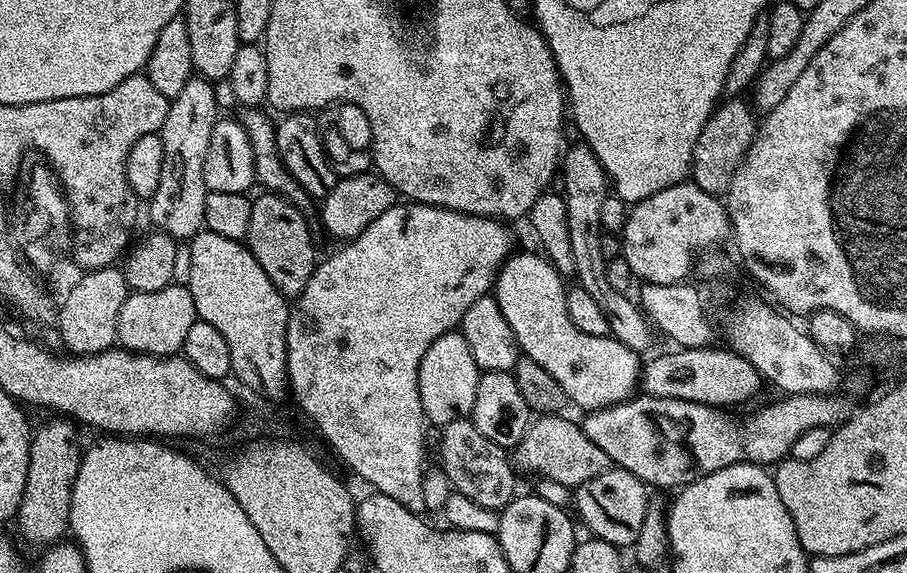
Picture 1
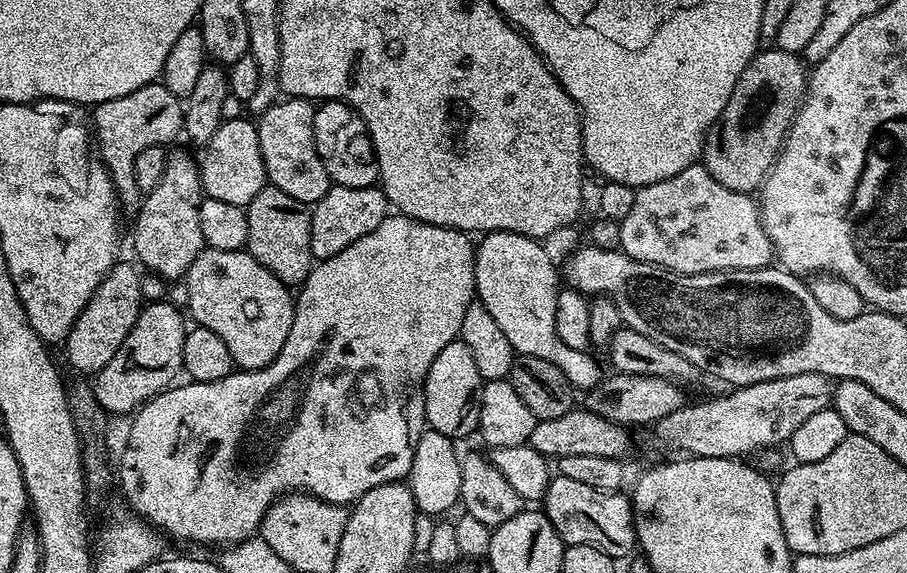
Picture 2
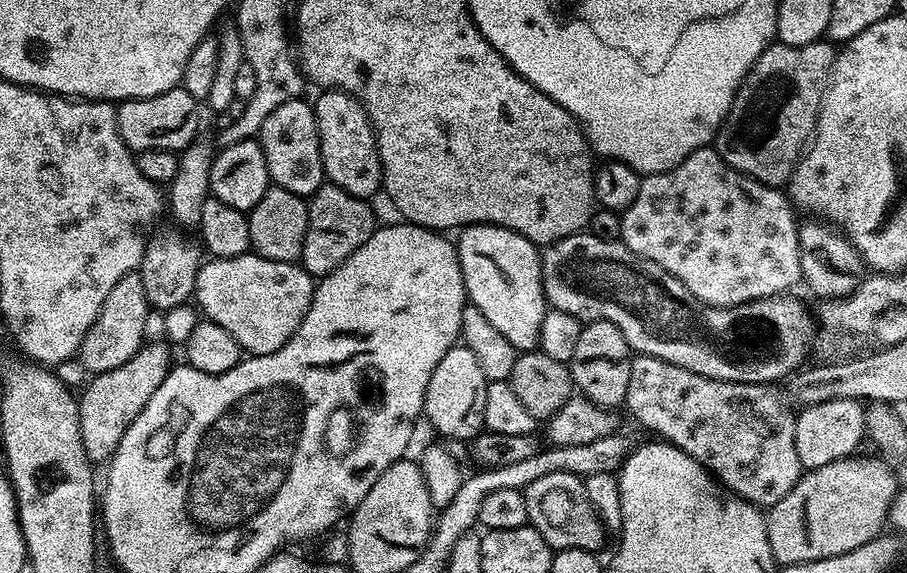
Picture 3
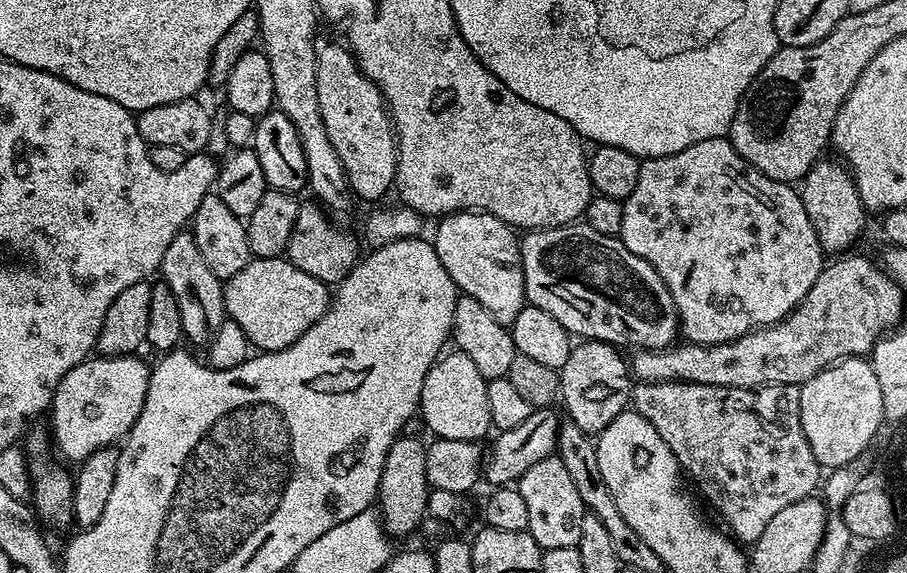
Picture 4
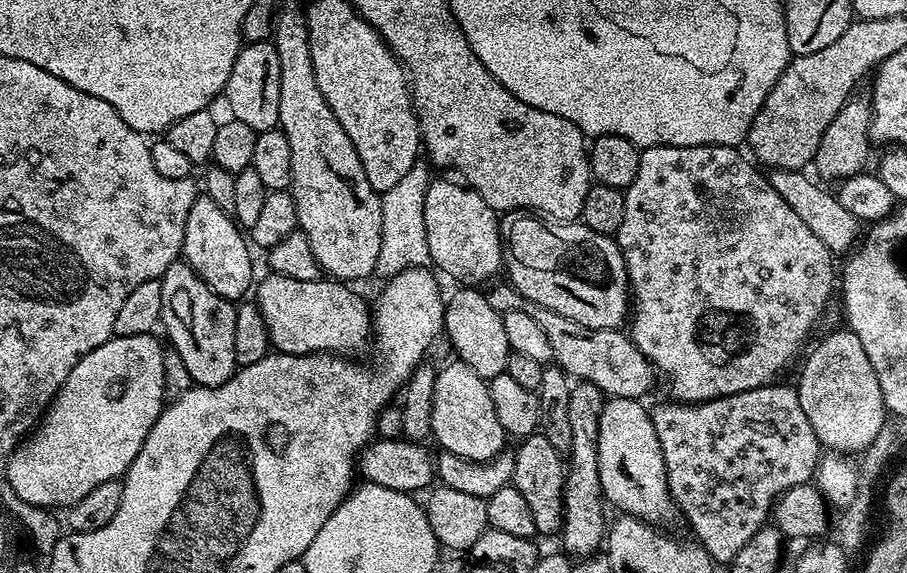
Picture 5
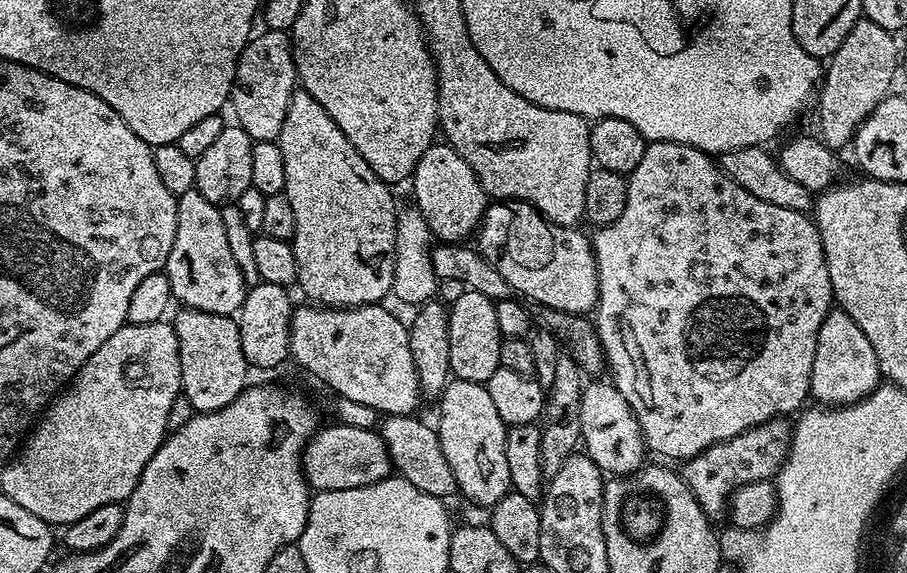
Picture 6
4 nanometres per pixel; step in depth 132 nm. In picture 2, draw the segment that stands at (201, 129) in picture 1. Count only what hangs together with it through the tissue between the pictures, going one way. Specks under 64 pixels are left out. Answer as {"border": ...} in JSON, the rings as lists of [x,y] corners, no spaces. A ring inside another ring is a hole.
{"border":[[[168,152],[166,171],[162,173],[162,182],[154,191],[147,193],[135,213],[136,225],[132,228],[132,248],[136,251],[135,259],[139,261],[149,273],[159,276],[165,282],[187,277],[194,258],[203,252],[206,245],[202,238],[202,225],[198,223],[198,210],[202,199],[200,186],[200,166],[197,157],[192,157],[188,152]]]}

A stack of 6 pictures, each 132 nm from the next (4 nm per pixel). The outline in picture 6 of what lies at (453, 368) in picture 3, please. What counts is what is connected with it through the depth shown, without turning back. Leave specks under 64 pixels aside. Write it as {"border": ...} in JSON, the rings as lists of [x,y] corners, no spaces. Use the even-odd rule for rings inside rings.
{"border":[[[455,378],[449,379],[444,392],[438,397],[440,404],[440,424],[435,425],[436,433],[442,446],[442,454],[446,454],[446,462],[456,479],[459,495],[473,500],[476,504],[491,506],[497,504],[512,486],[510,482],[510,465],[506,463],[506,434],[509,425],[498,418],[498,409],[490,398],[487,386],[478,382],[466,382]]]}

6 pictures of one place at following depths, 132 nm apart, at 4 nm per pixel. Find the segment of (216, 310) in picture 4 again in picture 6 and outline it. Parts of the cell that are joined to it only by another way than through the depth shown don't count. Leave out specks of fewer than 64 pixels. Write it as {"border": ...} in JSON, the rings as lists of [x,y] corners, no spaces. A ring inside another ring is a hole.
{"border":[[[185,307],[179,311],[171,325],[176,331],[182,362],[182,394],[190,402],[193,413],[220,412],[222,406],[230,406],[250,384],[250,366],[242,354],[240,325],[231,316],[206,314]]]}

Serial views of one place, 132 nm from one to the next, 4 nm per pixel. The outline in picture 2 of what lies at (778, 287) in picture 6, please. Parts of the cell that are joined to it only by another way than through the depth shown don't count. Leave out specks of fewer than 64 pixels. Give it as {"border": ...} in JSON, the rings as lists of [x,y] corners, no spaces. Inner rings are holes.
{"border":[[[700,162],[686,166],[686,170],[682,170],[682,174],[674,174],[674,178],[666,178],[639,189],[630,214],[620,221],[620,229],[620,247],[627,256],[643,264],[667,268],[669,272],[681,276],[766,268],[774,260],[772,243],[760,221],[759,203],[747,192],[726,190],[726,186],[717,182],[710,170],[706,170]]]}

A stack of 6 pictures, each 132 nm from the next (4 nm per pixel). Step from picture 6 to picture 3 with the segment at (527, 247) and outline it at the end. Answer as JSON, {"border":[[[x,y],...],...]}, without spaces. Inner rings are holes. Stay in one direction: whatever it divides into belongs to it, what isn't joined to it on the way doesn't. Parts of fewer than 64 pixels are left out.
{"border":[[[587,230],[575,232],[573,236],[555,240],[552,244],[547,245],[547,247],[543,249],[540,265],[542,266],[544,298],[548,308],[557,308],[571,316],[577,316],[582,322],[589,320],[609,320],[610,322],[614,322],[614,326],[618,326],[618,330],[622,330],[622,338],[626,338],[626,342],[633,353],[641,356],[662,358],[674,366],[682,366],[686,370],[690,370],[694,374],[702,374],[706,378],[725,380],[726,382],[746,382],[747,384],[771,384],[773,382],[780,382],[780,379],[783,381],[785,378],[791,377],[793,373],[805,363],[803,360],[808,356],[808,348],[810,352],[814,344],[813,313],[811,316],[811,314],[804,309],[803,302],[795,300],[792,294],[767,296],[761,300],[746,302],[745,304],[739,304],[733,308],[716,308],[713,304],[703,304],[701,300],[694,298],[694,294],[686,286],[682,286],[682,282],[678,282],[678,278],[674,278],[674,274],[662,270],[662,266],[658,266],[654,262],[650,262],[646,258],[634,254],[620,240],[594,238],[592,233]]]}

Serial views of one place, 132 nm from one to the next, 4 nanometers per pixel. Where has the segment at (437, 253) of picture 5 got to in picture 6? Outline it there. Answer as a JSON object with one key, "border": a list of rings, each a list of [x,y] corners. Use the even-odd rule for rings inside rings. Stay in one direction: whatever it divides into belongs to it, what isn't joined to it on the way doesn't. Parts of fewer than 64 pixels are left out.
{"border":[[[433,142],[422,154],[418,166],[412,171],[410,185],[414,207],[420,212],[431,235],[446,244],[459,244],[467,241],[468,235],[475,233],[484,219],[484,209],[490,197],[480,185],[480,179],[470,170],[470,162],[458,154],[447,142]]]}

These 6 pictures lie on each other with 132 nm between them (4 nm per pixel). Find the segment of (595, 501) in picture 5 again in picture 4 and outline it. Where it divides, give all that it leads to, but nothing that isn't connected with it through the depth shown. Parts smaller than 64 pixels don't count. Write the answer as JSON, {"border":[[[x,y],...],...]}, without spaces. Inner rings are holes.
{"border":[[[584,340],[573,347],[570,358],[566,358],[566,366],[558,369],[560,374],[559,399],[564,400],[567,419],[572,420],[583,432],[599,434],[618,418],[620,412],[629,407],[634,387],[634,377],[630,371],[629,363],[620,357],[621,349],[615,344],[607,344],[601,340]]]}

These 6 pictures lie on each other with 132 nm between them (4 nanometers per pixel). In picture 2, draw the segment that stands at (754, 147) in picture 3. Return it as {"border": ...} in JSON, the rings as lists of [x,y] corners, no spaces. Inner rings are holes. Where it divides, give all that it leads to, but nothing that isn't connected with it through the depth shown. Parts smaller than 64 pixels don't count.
{"border":[[[775,46],[757,51],[746,70],[742,70],[742,78],[738,78],[738,86],[734,86],[734,94],[730,94],[730,102],[726,102],[726,110],[722,110],[704,137],[704,168],[710,170],[726,190],[752,194],[763,184],[784,147],[788,127],[804,101],[809,75],[805,61],[797,53],[784,52]]]}

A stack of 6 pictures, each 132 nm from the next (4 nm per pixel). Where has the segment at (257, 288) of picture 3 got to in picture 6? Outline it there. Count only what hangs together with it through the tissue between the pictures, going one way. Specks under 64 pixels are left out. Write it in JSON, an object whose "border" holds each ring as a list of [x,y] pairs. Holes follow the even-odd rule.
{"border":[[[383,303],[379,304],[363,304],[357,308],[326,308],[323,306],[308,306],[312,308],[297,307],[292,313],[292,321],[290,322],[290,346],[292,347],[291,359],[296,360],[296,364],[300,368],[305,368],[312,376],[324,380],[324,384],[328,388],[333,388],[339,399],[349,400],[350,402],[362,402],[362,406],[370,406],[377,414],[387,414],[389,416],[411,416],[417,411],[416,407],[422,403],[420,394],[420,383],[418,382],[418,374],[414,370],[414,354],[410,350],[410,338],[408,337],[408,324],[400,321],[390,309],[384,308]]]}

